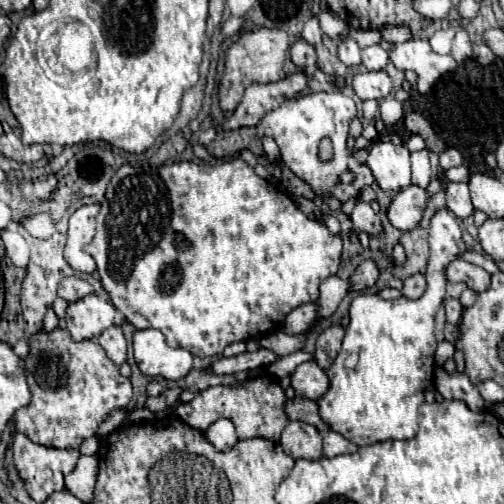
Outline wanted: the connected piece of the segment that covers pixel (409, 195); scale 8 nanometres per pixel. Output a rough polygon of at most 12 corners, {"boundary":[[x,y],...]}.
{"boundary":[[410,185],[390,201],[386,215],[396,229],[420,223],[428,193]]}

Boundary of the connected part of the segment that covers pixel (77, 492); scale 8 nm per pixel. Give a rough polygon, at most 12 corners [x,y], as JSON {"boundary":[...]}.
{"boundary":[[82,455],[66,489],[90,503],[98,477],[98,457]]}

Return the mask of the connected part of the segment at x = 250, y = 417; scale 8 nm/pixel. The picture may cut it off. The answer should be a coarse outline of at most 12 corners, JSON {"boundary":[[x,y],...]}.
{"boundary":[[278,379],[210,387],[174,413],[206,431],[226,417],[238,439],[278,441],[286,395]]}

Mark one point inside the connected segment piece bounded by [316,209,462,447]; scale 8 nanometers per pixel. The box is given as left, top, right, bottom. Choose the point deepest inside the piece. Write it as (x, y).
(377, 400)

